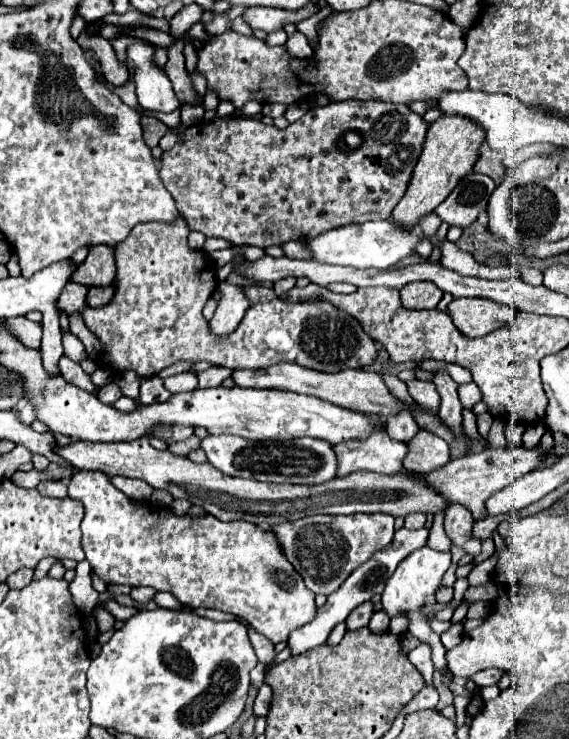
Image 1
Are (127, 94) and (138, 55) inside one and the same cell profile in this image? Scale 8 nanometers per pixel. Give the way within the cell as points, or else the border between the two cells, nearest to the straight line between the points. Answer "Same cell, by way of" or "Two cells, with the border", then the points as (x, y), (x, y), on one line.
Two cells, with the border (128, 62), (132, 63), (136, 70), (135, 83), (139, 105)

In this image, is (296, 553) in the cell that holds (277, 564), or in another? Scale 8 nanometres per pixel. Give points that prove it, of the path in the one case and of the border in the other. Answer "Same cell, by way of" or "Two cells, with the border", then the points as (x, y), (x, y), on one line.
Two cells, with the border (272, 529), (274, 534), (276, 534), (285, 557), (288, 558), (292, 566), (298, 571), (298, 574), (304, 579), (306, 588), (315, 595)

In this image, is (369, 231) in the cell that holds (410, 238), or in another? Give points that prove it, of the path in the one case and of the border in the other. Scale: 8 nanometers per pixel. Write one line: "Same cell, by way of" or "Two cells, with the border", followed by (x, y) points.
Same cell, by way of (380, 233)

